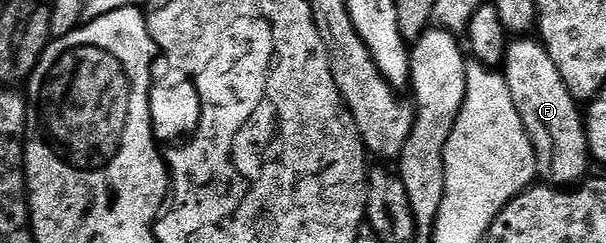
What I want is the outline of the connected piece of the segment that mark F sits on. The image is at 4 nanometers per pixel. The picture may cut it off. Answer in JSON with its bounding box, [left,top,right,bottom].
[501,39,588,187]

